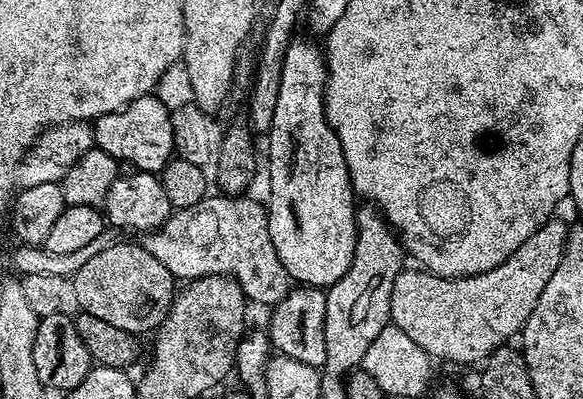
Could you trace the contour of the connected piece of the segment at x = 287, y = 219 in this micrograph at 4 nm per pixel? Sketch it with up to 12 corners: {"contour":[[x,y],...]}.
{"contour":[[285,52],[267,227],[296,283],[353,264],[357,195],[327,122],[327,60]]}

